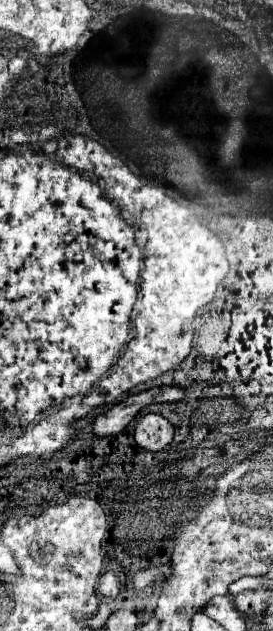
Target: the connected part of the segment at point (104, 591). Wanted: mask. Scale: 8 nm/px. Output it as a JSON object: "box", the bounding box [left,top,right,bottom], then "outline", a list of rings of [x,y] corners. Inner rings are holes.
{"box":[98,573,120,597],"outline":[[[104,573],[98,581],[98,593],[104,597],[116,597],[120,591],[120,583],[114,573]]]}

